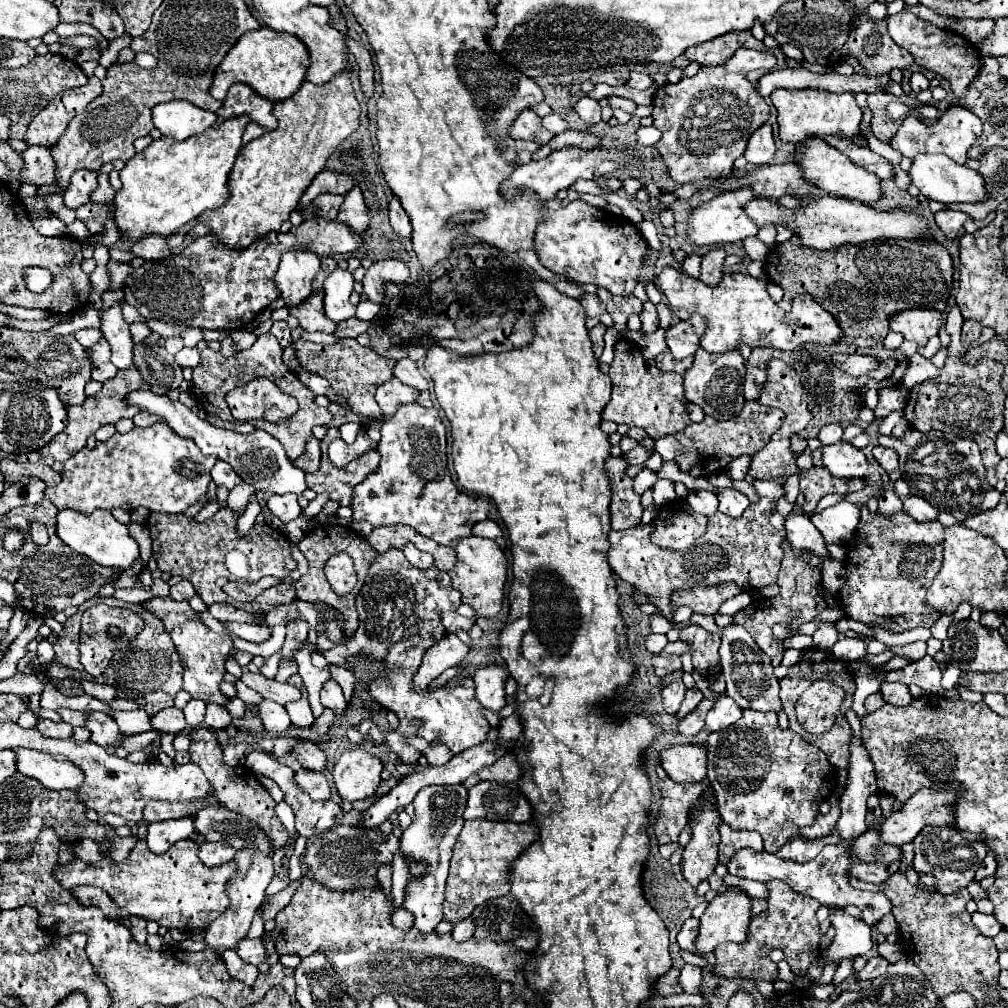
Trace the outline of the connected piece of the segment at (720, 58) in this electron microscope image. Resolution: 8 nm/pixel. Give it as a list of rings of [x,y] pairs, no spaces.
[[[733,31],[733,33],[725,33],[721,37],[715,37],[711,41],[705,41],[703,45],[697,45],[695,49],[687,49],[685,57],[691,63],[699,63],[701,67],[723,65],[741,47],[764,49],[765,51],[765,45],[761,41],[757,41],[751,35],[751,31]]]

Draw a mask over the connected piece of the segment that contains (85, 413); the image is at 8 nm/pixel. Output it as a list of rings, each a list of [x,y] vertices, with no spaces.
[[[135,365],[119,371],[113,379],[103,383],[103,387],[97,395],[87,397],[83,405],[67,407],[67,429],[63,433],[59,433],[59,437],[55,437],[55,441],[51,441],[51,445],[47,445],[47,449],[39,449],[39,453],[27,453],[27,463],[45,463],[45,465],[65,463],[71,455],[75,455],[79,449],[85,447],[87,437],[93,435],[101,425],[117,423],[123,417],[135,417],[135,413],[139,413],[139,409],[131,409],[129,405],[123,405],[123,397],[129,391],[137,391],[137,389],[149,389],[149,387],[143,381],[143,377],[139,375],[139,371],[135,369]]]

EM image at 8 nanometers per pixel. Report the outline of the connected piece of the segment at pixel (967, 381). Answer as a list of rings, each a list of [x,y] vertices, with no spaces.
[[[951,307],[947,315],[945,329],[951,337],[949,343],[949,355],[945,361],[945,367],[941,373],[933,379],[927,379],[919,385],[915,385],[909,391],[905,417],[909,425],[921,433],[927,433],[927,429],[935,431],[949,431],[957,437],[969,437],[979,443],[979,449],[983,451],[983,463],[987,467],[987,479],[991,485],[995,485],[995,463],[1001,461],[1001,457],[995,451],[995,437],[1003,429],[1003,399],[1007,397],[1003,393],[1001,385],[987,385],[987,383],[999,383],[1003,375],[1003,365],[995,363],[991,359],[979,359],[977,363],[965,363],[961,361],[961,351],[967,351],[961,343],[961,325],[963,315],[959,307]]]

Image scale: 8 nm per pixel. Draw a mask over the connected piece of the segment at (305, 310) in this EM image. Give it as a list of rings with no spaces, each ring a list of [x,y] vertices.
[[[323,291],[311,293],[311,297],[307,297],[299,305],[291,305],[289,313],[299,319],[303,331],[323,331],[323,333],[335,331],[335,323],[327,321],[323,313]]]

